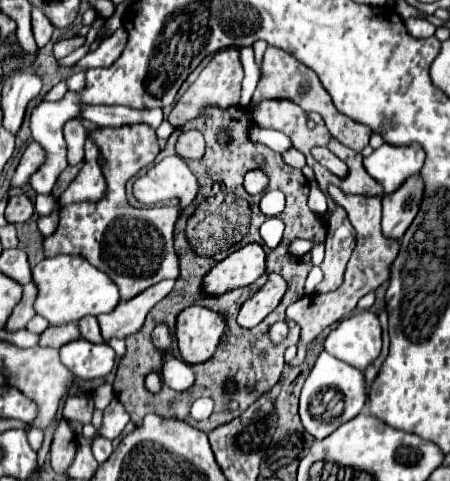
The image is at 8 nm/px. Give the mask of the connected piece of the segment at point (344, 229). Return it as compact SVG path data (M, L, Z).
M329 205L329 233L325 241L325 259L321 263L323 281L315 287L319 293L335 291L339 283L343 281L345 265L349 261L349 255L355 247L355 231L347 221L345 209L339 209L337 205Z

